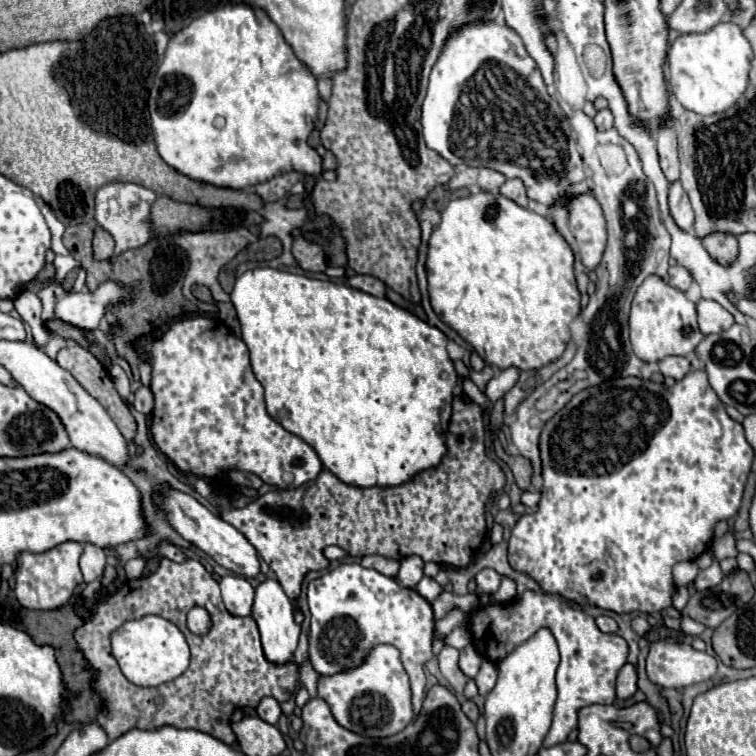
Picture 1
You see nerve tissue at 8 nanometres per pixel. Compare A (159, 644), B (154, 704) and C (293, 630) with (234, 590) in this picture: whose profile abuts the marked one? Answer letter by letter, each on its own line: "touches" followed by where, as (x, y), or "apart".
A: apart
B: touches (226, 608)
C: touches (253, 601)

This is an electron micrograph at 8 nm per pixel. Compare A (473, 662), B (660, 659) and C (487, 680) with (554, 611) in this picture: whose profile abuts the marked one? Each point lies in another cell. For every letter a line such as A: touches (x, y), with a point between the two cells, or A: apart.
A: touches (477, 651)
B: apart
C: touches (491, 661)

